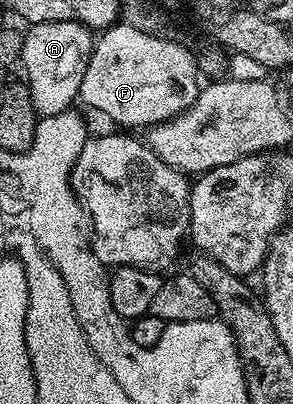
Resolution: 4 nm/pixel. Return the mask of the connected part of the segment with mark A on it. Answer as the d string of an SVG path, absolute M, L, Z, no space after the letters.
M48 22L47 24L35 24L25 29L22 41L24 50L22 51L21 63L26 64L26 76L32 94L34 109L39 117L55 116L67 111L71 107L73 100L79 99L78 91L80 82L84 82L84 70L90 61L90 51L94 49L95 37L91 29L76 22Z

